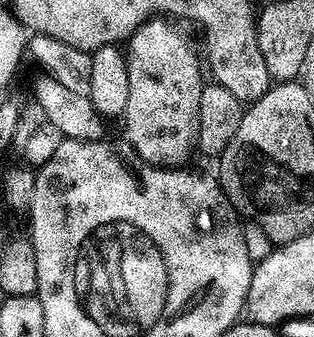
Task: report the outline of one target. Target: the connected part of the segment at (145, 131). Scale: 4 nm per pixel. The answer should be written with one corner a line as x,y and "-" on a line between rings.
149,19
145,25
140,25
134,31
134,35
129,37
126,42
127,59
128,59
128,74
130,75
130,96
126,99
126,111
122,118
124,124
124,133
128,136
128,141
131,148
134,150
137,157
143,161
147,161
149,165
157,167
180,167
185,164
184,161
191,155
192,149
197,148
196,136
198,135
198,102
202,100
202,91
206,84
206,77
200,74
200,61
196,58
196,53
192,50
191,45
183,41
182,38
176,34
175,29
172,27
173,22
168,19

